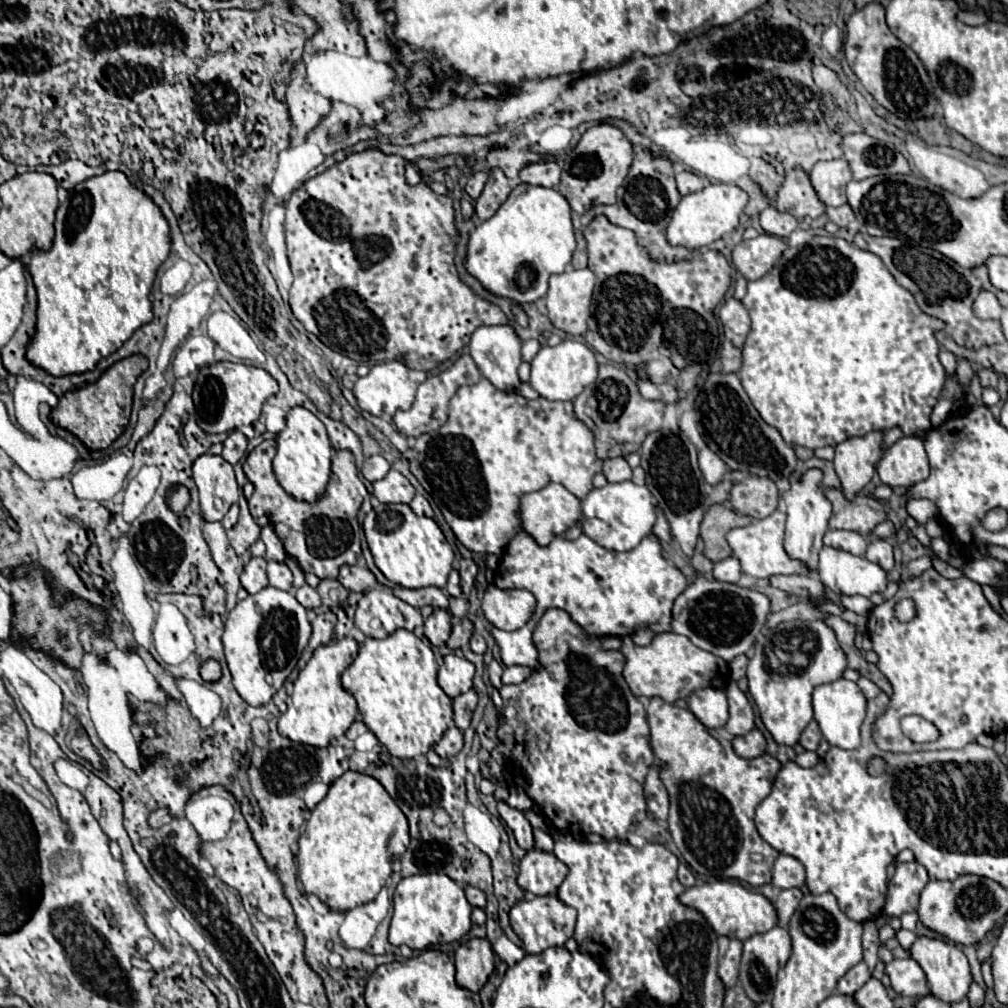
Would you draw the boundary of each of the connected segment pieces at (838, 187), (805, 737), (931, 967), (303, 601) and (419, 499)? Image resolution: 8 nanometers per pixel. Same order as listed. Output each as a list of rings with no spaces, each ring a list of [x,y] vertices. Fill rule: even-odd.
[[[829,160],[817,162],[809,174],[813,188],[825,206],[841,206],[847,202],[845,186],[853,178],[847,160]]]
[[[811,720],[811,722],[807,724],[807,728],[801,732],[799,744],[801,744],[805,750],[817,750],[819,742],[821,742],[821,730],[819,730],[817,722]]]
[[[917,936],[917,940],[913,942],[913,946],[909,948],[911,958],[923,968],[923,972],[927,974],[929,980],[929,988],[931,992],[945,1002],[957,1002],[961,998],[967,996],[969,984],[971,984],[971,972],[969,972],[969,962],[965,958],[965,954],[955,946],[955,944],[947,944],[939,938],[927,938],[927,936]]]
[[[303,584],[301,588],[297,588],[297,590],[295,590],[295,598],[297,598],[299,604],[305,606],[305,608],[317,608],[317,606],[321,606],[321,598],[319,598],[317,590],[311,588],[309,584]]]
[[[417,494],[417,496],[411,500],[411,510],[413,510],[417,516],[429,516],[429,518],[433,516],[433,510],[431,510],[427,498],[423,498],[421,494]]]

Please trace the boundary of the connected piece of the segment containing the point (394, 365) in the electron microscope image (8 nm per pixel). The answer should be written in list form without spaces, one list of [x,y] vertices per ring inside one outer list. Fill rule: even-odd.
[[[401,358],[375,364],[367,376],[359,378],[353,394],[361,410],[383,416],[393,416],[397,410],[409,410],[417,392],[417,382],[409,378],[409,368]]]

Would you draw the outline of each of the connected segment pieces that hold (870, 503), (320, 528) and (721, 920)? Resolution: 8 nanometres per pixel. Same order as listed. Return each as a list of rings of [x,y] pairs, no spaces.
[[[827,488],[825,496],[833,504],[833,514],[829,518],[829,528],[855,530],[867,536],[879,522],[885,520],[885,510],[879,500],[871,496],[857,494],[853,500],[847,500],[841,490]]]
[[[263,440],[255,446],[245,462],[243,472],[249,482],[253,482],[255,492],[249,500],[251,516],[267,516],[275,534],[283,542],[289,556],[293,556],[305,572],[313,572],[323,578],[337,578],[339,568],[343,564],[355,564],[361,554],[361,538],[359,538],[359,522],[357,512],[363,502],[365,486],[359,480],[359,472],[355,468],[355,458],[349,450],[335,450],[331,476],[325,492],[315,502],[299,502],[291,498],[277,482],[273,474],[271,460],[275,456],[275,440]]]
[[[717,879],[711,884],[699,884],[693,888],[687,888],[679,900],[685,906],[691,906],[695,910],[699,910],[707,922],[711,924],[711,928],[721,934],[721,936],[729,936],[729,938],[737,938],[737,940],[745,940],[753,934],[759,932],[767,932],[771,928],[777,926],[779,918],[777,918],[777,910],[771,904],[771,900],[767,900],[763,894],[759,892],[751,892],[743,887],[737,880]]]

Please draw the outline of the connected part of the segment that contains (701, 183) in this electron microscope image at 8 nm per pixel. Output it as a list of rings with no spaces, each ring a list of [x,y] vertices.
[[[687,170],[677,172],[675,180],[677,180],[677,188],[679,188],[681,196],[691,194],[691,192],[699,192],[699,190],[703,190],[709,184],[707,178],[701,178],[701,176],[697,176],[693,172],[687,172]]]

